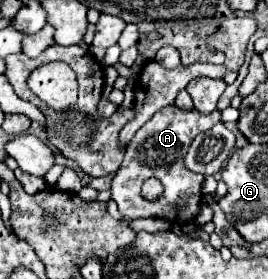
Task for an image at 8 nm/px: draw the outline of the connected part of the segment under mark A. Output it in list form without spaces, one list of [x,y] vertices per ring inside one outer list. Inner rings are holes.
[[[176,104],[164,106],[160,112],[156,112],[130,140],[122,166],[112,178],[112,198],[118,204],[118,210],[124,220],[134,218],[166,218],[174,220],[178,224],[186,224],[196,218],[200,212],[202,202],[202,184],[204,176],[196,172],[188,172],[184,168],[184,152],[188,152],[190,142],[196,134],[210,130],[216,122],[220,122],[220,110],[214,110],[210,114],[200,114],[196,108],[184,110]],[[148,178],[158,178],[164,186],[164,192],[158,200],[146,200],[142,198],[140,190],[142,184]]]

